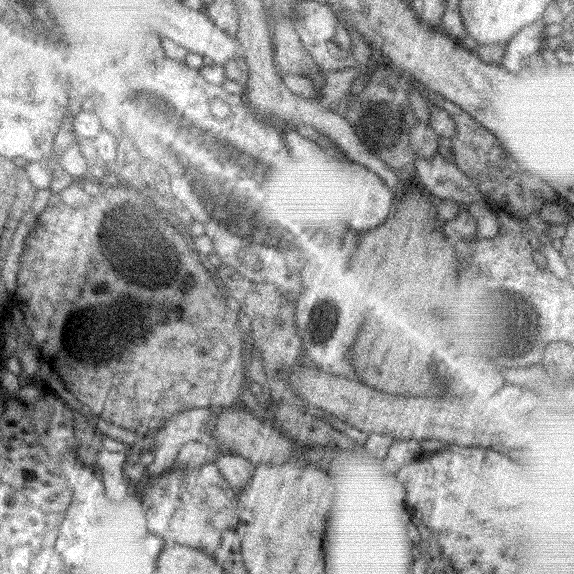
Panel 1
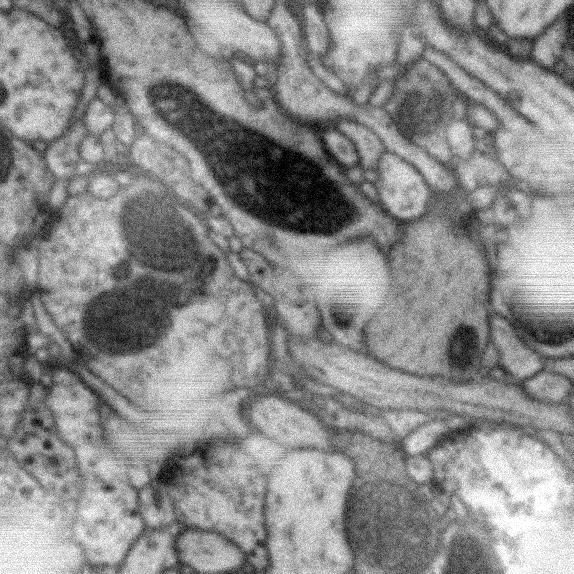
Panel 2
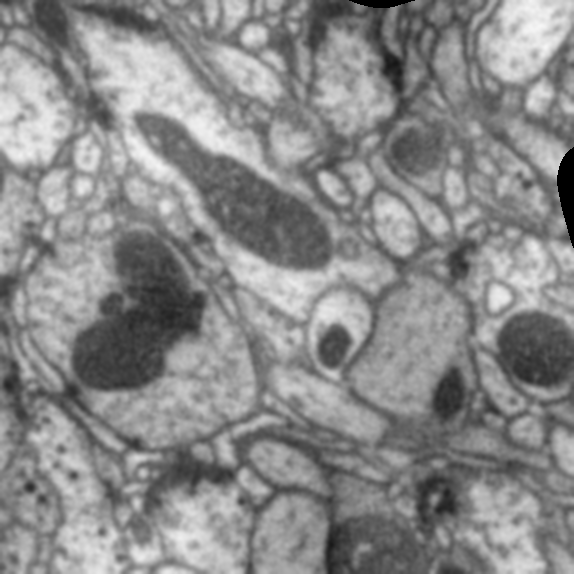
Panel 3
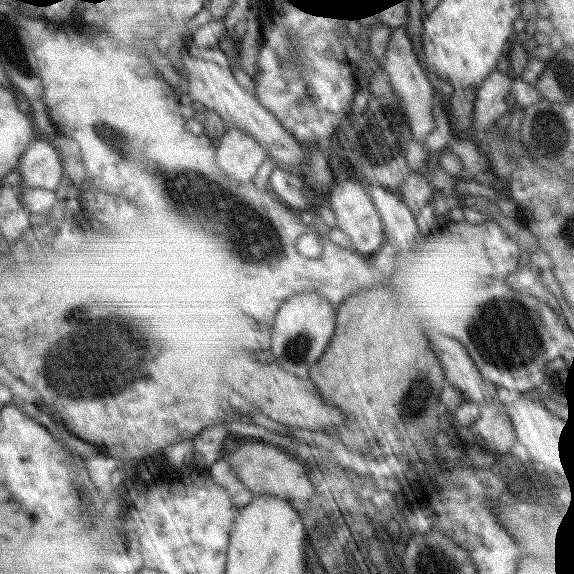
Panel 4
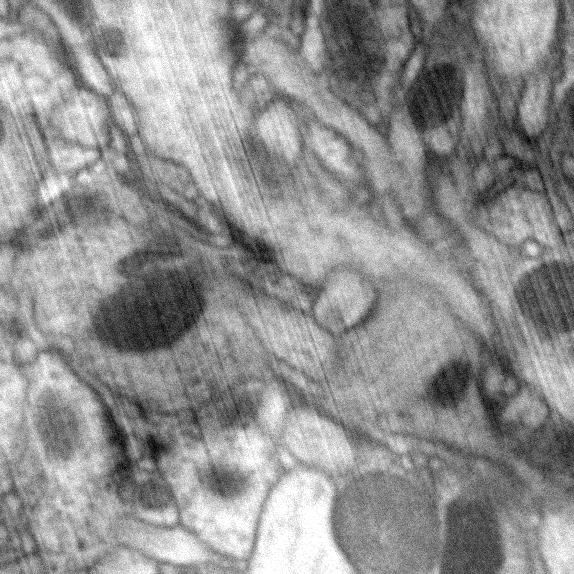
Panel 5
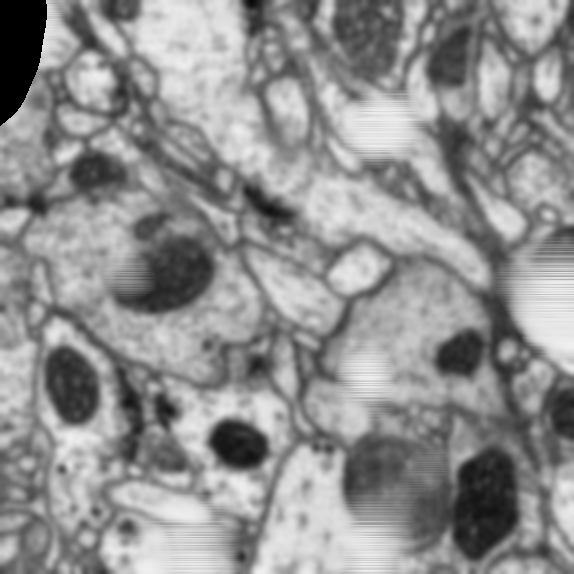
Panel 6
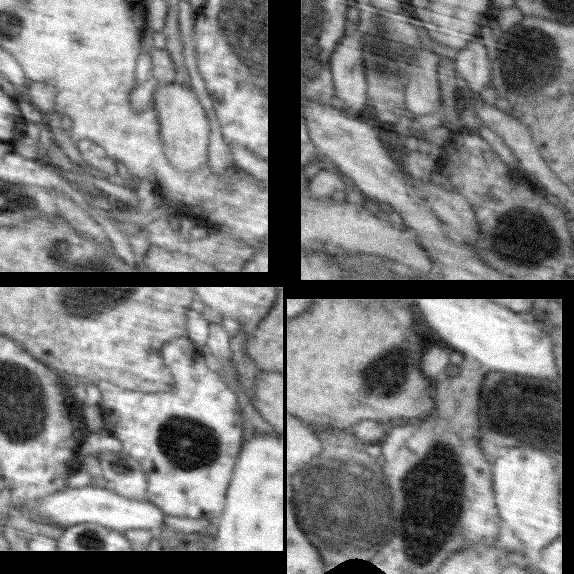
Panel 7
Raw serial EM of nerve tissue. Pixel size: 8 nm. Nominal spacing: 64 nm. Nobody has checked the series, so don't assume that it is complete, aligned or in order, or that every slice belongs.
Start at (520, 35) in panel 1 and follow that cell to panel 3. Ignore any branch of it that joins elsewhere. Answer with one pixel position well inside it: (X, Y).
(539, 97)

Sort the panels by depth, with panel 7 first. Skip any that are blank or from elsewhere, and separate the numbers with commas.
7, 6, 5, 4, 3, 2, 1

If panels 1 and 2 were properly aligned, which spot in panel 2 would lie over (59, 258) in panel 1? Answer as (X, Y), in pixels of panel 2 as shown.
(80, 244)

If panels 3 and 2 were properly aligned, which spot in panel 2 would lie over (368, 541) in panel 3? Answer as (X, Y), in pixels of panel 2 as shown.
(381, 502)

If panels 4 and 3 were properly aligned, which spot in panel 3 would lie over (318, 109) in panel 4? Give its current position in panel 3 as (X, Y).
(363, 112)

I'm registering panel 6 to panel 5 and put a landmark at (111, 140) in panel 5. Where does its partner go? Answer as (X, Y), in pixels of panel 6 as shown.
(126, 104)

